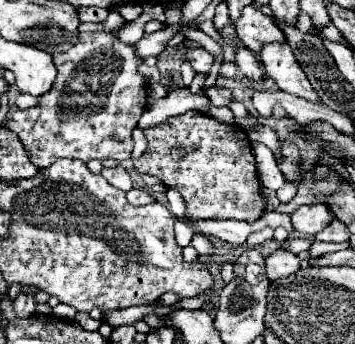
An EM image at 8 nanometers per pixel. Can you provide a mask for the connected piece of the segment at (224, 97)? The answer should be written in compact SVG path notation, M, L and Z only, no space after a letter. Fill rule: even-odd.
M214 85L214 87L210 87L208 91L204 91L210 99L212 99L212 103L214 105L228 105L228 101L232 99L230 97L230 91L228 89L224 89L224 87L218 87L218 85Z

